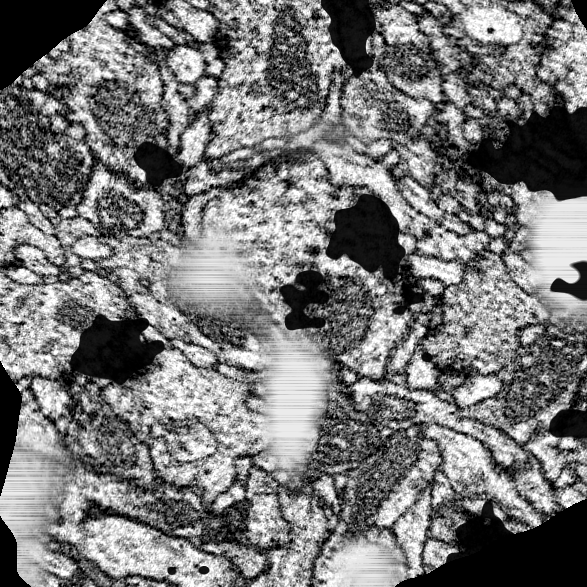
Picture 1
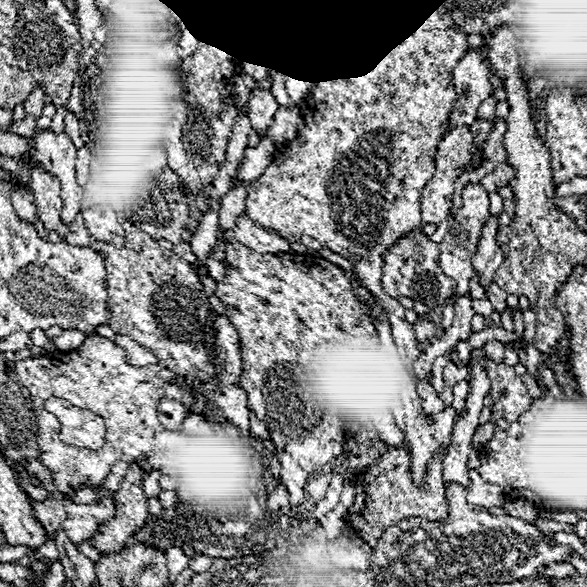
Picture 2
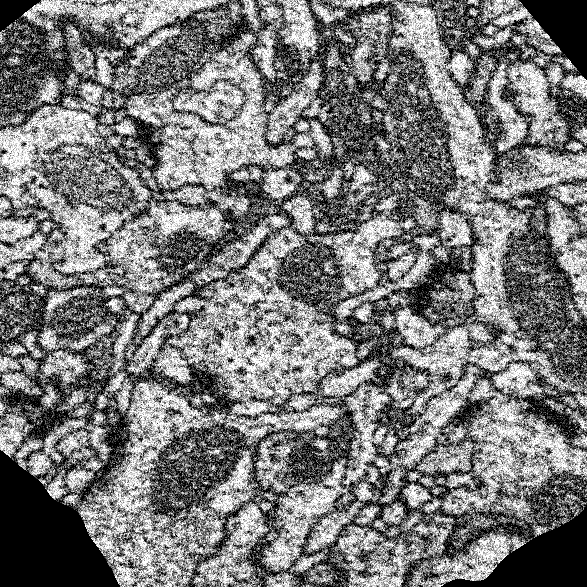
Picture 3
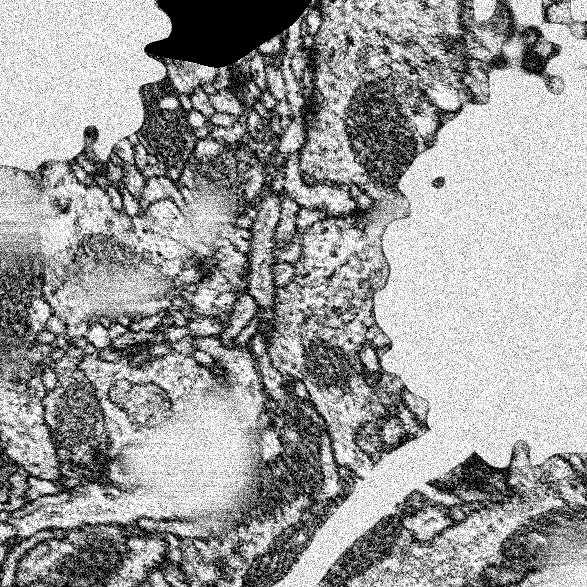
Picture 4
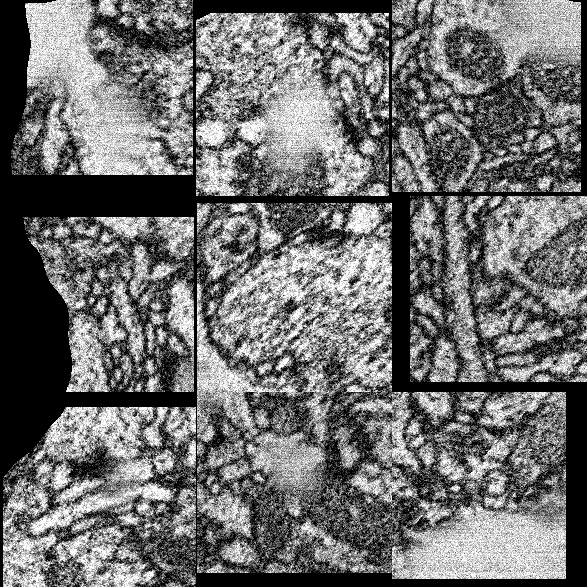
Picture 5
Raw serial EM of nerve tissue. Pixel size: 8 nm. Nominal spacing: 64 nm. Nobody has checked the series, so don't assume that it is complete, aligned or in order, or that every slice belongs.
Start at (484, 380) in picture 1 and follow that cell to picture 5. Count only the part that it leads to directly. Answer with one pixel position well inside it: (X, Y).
(292, 504)

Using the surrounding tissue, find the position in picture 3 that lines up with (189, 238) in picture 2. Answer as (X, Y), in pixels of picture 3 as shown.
(134, 315)

